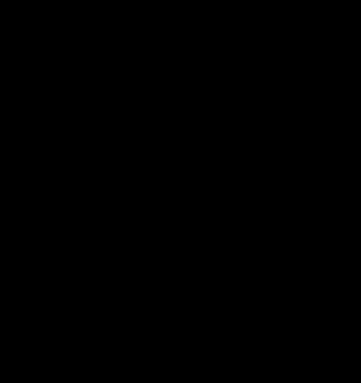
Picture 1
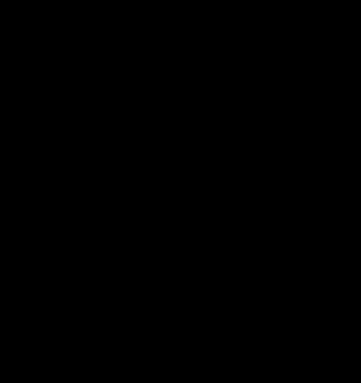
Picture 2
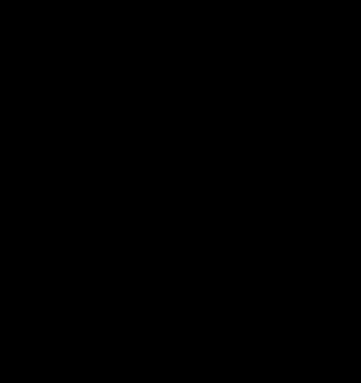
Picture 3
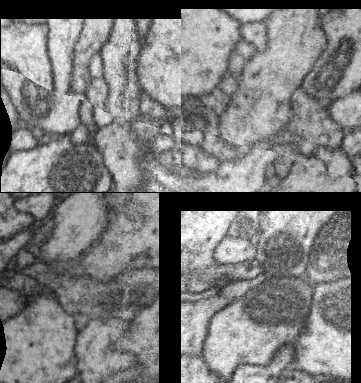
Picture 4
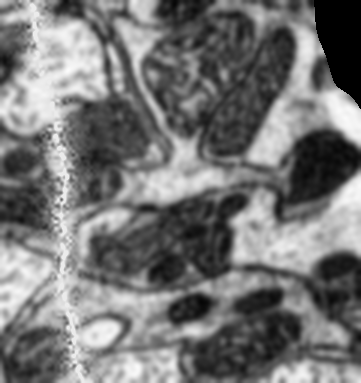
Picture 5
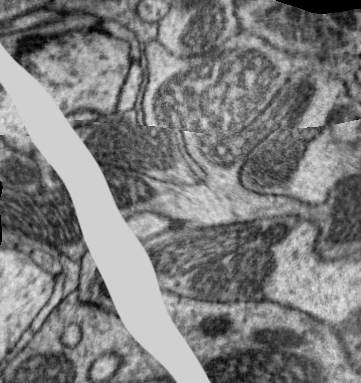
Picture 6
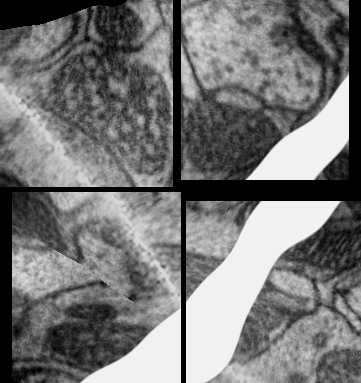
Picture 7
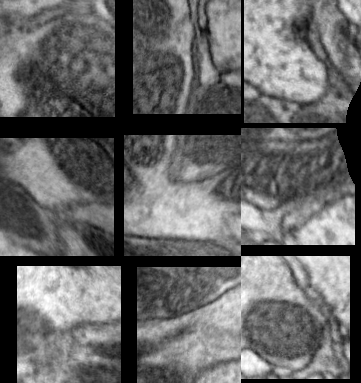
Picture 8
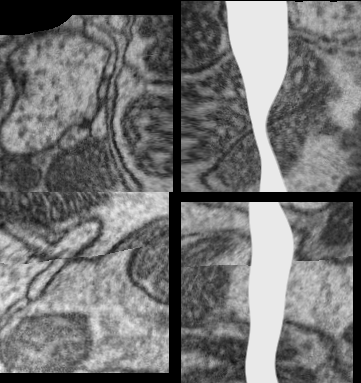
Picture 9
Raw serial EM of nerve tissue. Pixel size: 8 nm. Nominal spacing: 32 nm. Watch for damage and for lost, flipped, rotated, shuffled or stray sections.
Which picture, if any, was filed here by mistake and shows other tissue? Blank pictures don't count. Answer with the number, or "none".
4

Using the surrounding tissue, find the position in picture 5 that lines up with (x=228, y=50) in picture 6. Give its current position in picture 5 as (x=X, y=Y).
(x=213, y=15)

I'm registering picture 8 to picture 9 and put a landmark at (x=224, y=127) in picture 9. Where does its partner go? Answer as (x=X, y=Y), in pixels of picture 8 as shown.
(x=141, y=106)

